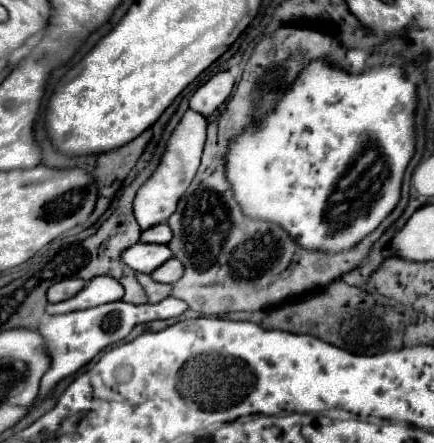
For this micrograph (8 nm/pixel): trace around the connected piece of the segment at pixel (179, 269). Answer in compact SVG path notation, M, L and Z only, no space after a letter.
M171 258L171 260L165 262L165 266L157 268L157 272L153 272L151 278L153 280L159 280L159 278L181 278L183 272L185 272L183 264L177 258Z

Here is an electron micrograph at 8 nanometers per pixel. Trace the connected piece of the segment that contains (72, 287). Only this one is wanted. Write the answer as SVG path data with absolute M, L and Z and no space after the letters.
M71 278L71 280L63 280L59 284L55 284L53 288L49 288L47 292L47 298L49 302L63 302L67 298L73 298L87 282L85 280L79 280L79 278Z

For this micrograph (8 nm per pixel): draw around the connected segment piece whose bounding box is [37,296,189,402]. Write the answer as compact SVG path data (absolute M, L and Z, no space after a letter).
M165 298L157 304L127 304L123 300L119 302L111 302L105 306L95 306L95 308L87 308L87 310L79 310L79 312L69 312L69 314L59 314L59 316L47 316L41 324L39 324L39 332L45 336L49 354L53 358L51 368L47 370L47 374L41 380L41 394L39 400L41 402L49 390L65 376L75 374L81 366L85 366L91 358L95 358L95 354L99 354L103 348L123 340L135 324L145 324L151 320L167 320L167 318L175 318L181 316L189 306L179 300L179 298Z

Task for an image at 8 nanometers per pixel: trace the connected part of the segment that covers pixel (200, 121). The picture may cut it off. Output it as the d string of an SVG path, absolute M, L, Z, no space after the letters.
M187 110L183 120L179 122L177 130L173 132L167 150L163 154L163 160L159 164L159 168L153 172L153 176L139 188L133 208L135 208L135 218L141 226L141 230L147 230L155 224L167 222L169 216L175 212L179 198L183 196L183 192L189 188L197 168L199 168L199 160L201 160L201 152L203 152L203 144L205 144L205 128L207 128L207 120L193 112Z

